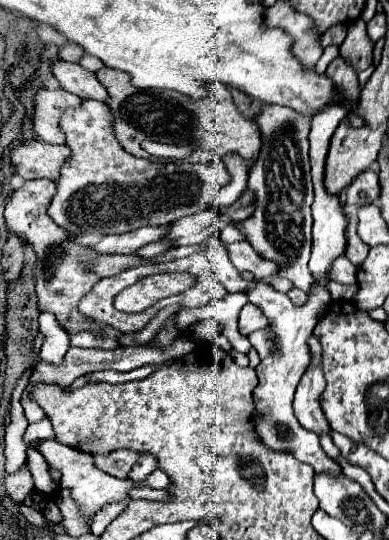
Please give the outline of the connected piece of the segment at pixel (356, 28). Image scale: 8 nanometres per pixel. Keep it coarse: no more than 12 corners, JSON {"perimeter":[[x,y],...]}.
{"perimeter":[[359,18],[349,26],[339,54],[359,74],[371,66],[373,44],[365,22]]}

